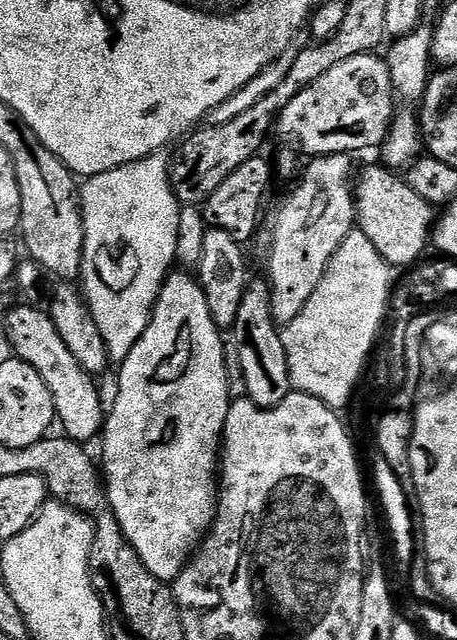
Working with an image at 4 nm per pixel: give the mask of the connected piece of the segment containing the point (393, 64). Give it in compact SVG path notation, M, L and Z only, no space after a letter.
M425 22L420 23L411 34L398 36L388 45L389 81L393 83L393 95L399 101L399 107L394 111L393 120L389 123L389 133L381 144L379 155L381 155L380 163L390 170L404 170L422 155L423 137L417 107L425 97L425 90L429 85L433 61L432 45L433 30Z

